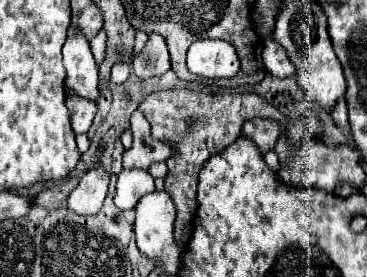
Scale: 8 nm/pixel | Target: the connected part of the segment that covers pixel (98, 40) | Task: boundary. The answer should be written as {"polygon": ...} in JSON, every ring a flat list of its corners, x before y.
{"polygon":[[101,29,101,31,99,31,99,33,97,33,89,43,91,43,89,47,91,47,91,51,93,51,95,61,101,63,101,61,103,61,103,49,105,49,105,31]]}

